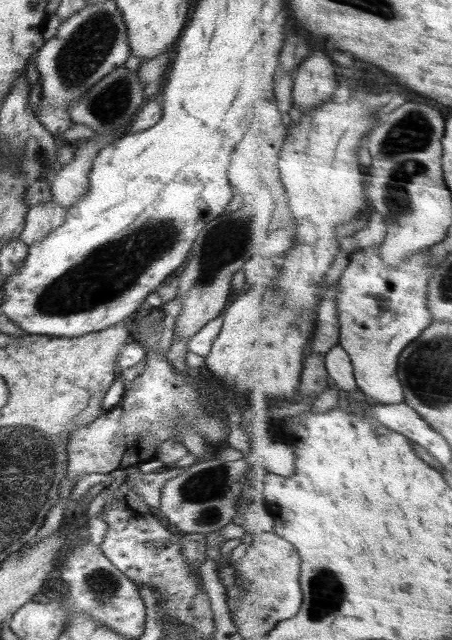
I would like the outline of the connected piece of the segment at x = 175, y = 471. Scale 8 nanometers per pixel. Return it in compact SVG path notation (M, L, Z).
M139 465L129 466L129 473L126 475L126 483L134 489L137 495L150 507L158 509L161 502L161 490L166 481L177 477L184 472L184 468L171 468L166 472L144 473L139 470Z

